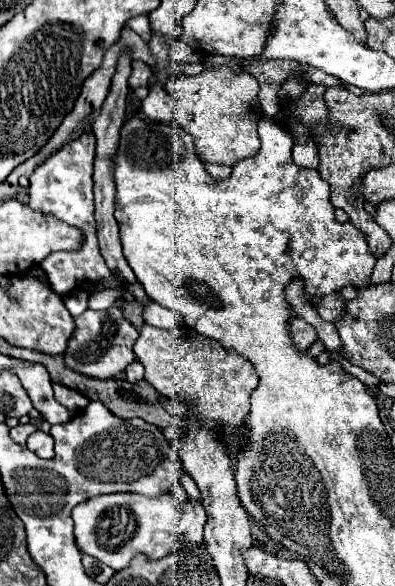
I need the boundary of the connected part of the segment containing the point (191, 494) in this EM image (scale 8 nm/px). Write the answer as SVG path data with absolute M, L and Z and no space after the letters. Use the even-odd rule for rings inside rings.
M186 472L182 474L181 484L184 487L189 498L192 498L192 500L200 500L201 502L201 494L198 490L198 487L192 478L186 474Z

